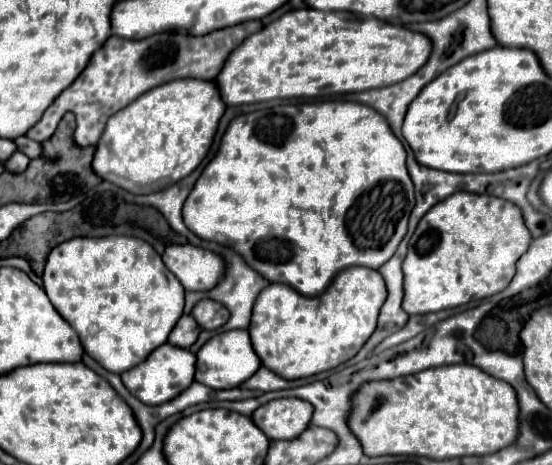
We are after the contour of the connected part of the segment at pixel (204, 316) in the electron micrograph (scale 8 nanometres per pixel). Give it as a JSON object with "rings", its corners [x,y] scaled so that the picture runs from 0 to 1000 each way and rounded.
{"rings":[[[370,641],[362,645],[351,662],[348,662],[348,680],[351,688],[359,692],[362,705],[370,710],[391,710],[399,705],[402,697],[409,697],[413,688],[413,671],[402,654],[380,645],[380,641]]]}

